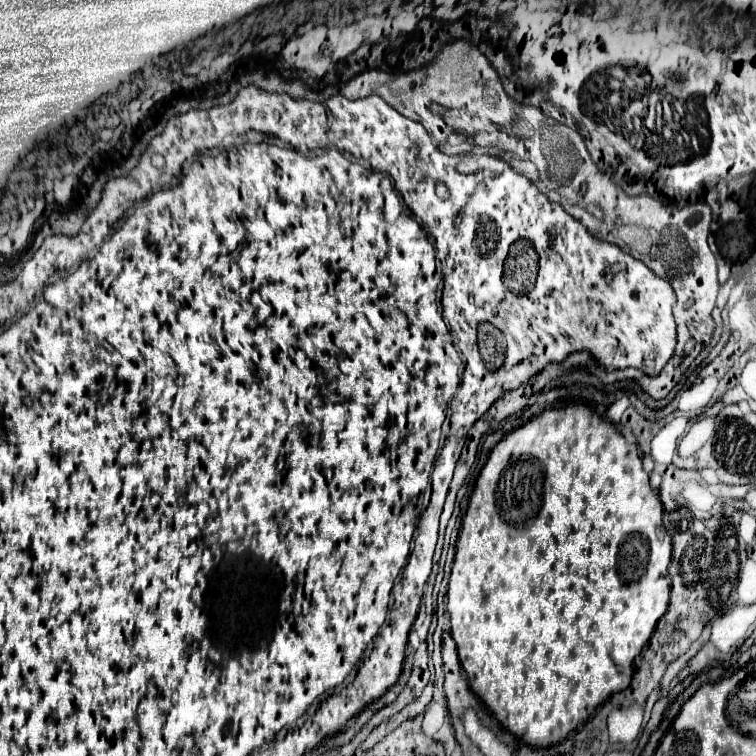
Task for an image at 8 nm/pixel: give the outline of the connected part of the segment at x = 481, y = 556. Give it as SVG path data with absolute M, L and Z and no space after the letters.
M586 403L548 407L522 427L506 433L490 451L488 461L476 479L468 511L462 521L448 583L448 611L452 615L452 637L458 645L462 669L468 671L472 691L480 695L486 707L506 729L528 745L548 747L566 739L566 735L574 731L580 721L586 721L612 693L618 693L630 685L634 661L648 643L658 619L666 613L670 597L668 565L672 557L672 537L664 527L662 513L662 501L658 491L654 491L648 483L648 473L642 467L638 445L628 443L614 423L600 417Z

